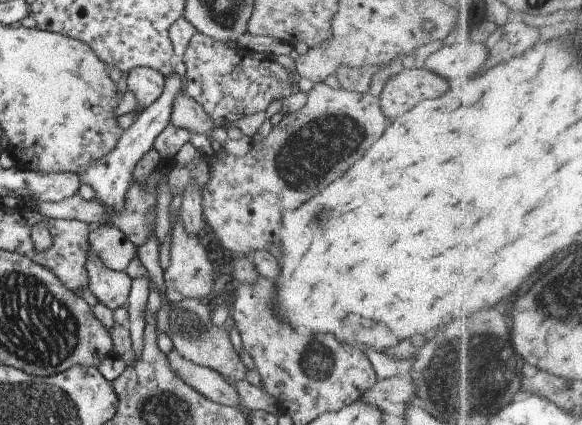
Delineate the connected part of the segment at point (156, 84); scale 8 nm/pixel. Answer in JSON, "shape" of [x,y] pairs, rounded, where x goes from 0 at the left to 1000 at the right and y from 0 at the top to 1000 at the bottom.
{"shape":[[[230,158],[220,167],[216,181],[216,212],[229,219],[235,256],[253,252],[263,242],[278,216],[282,202],[282,179],[273,167],[253,162],[253,158]]]}

